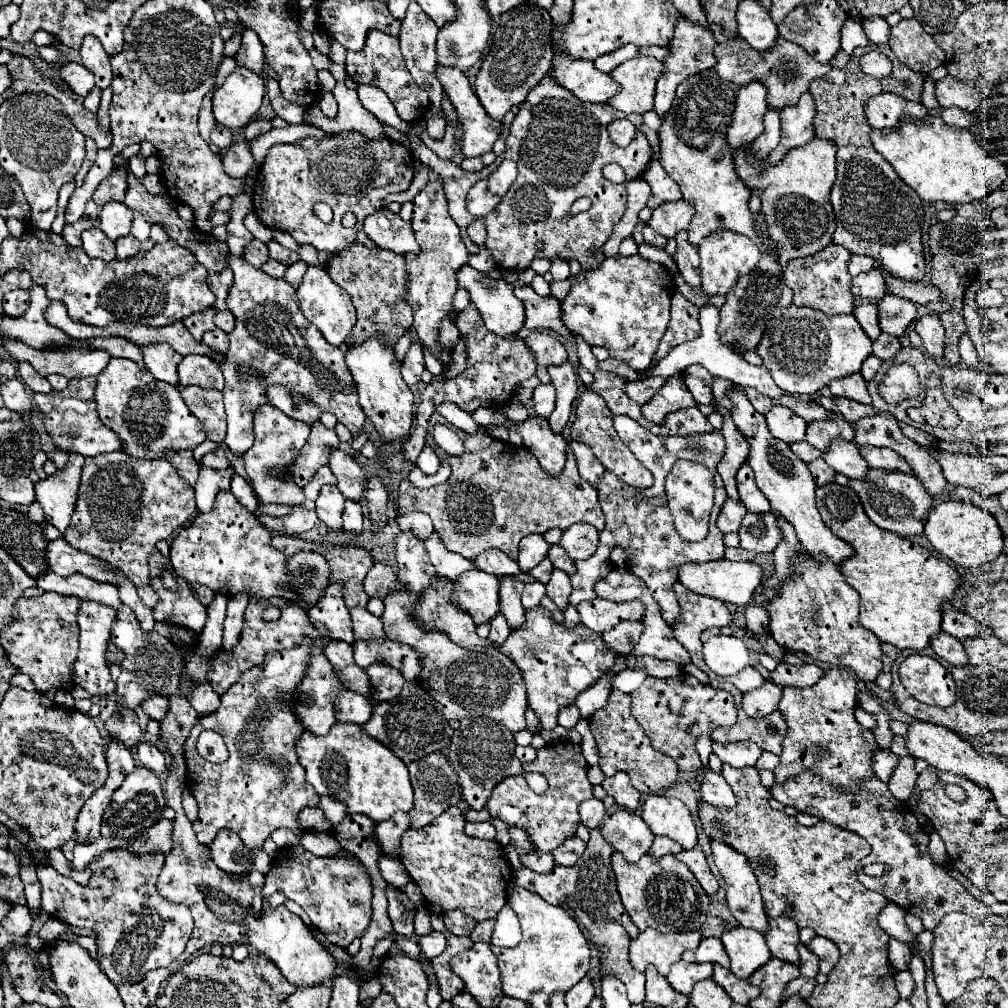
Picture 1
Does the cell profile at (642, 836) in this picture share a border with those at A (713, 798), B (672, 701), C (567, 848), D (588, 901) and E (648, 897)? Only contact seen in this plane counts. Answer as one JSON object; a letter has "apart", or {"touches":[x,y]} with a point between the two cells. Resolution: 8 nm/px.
{"A":"apart","B":"apart","C":"apart","D":{"touches":[605,839]},"E":{"touches":[626,859]}}

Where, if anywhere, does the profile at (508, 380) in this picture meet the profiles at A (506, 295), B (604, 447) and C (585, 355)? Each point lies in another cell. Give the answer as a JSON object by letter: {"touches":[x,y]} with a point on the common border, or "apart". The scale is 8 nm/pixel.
{"A":{"touches":[485,324]},"B":"apart","C":"apart"}

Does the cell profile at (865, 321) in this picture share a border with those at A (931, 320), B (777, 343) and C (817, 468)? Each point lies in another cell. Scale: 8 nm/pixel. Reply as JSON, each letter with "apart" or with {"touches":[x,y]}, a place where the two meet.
{"A":"apart","B":{"touches":[862,327]},"C":"apart"}

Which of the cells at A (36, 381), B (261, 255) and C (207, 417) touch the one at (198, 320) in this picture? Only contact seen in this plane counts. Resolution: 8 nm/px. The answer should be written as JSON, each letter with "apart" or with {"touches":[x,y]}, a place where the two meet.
{"A":"apart","B":"apart","C":"apart"}

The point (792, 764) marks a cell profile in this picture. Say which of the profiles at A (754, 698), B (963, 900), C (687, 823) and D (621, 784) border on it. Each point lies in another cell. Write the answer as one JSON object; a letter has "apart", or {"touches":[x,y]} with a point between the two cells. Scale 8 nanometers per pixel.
{"A":{"touches":[780,697]},"B":{"touches":[826,783]},"C":"apart","D":"apart"}

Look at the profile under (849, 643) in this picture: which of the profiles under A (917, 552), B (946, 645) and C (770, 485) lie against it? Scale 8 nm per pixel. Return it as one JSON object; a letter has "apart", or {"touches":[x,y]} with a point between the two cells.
{"A":{"touches":[858,605]},"B":"apart","C":{"touches":[820,563]}}

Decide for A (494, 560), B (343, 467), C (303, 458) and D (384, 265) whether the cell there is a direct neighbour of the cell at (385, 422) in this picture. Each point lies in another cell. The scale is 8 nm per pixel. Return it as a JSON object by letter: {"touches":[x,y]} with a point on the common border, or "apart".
{"A":"apart","B":"apart","C":"apart","D":{"touches":[372,335]}}

